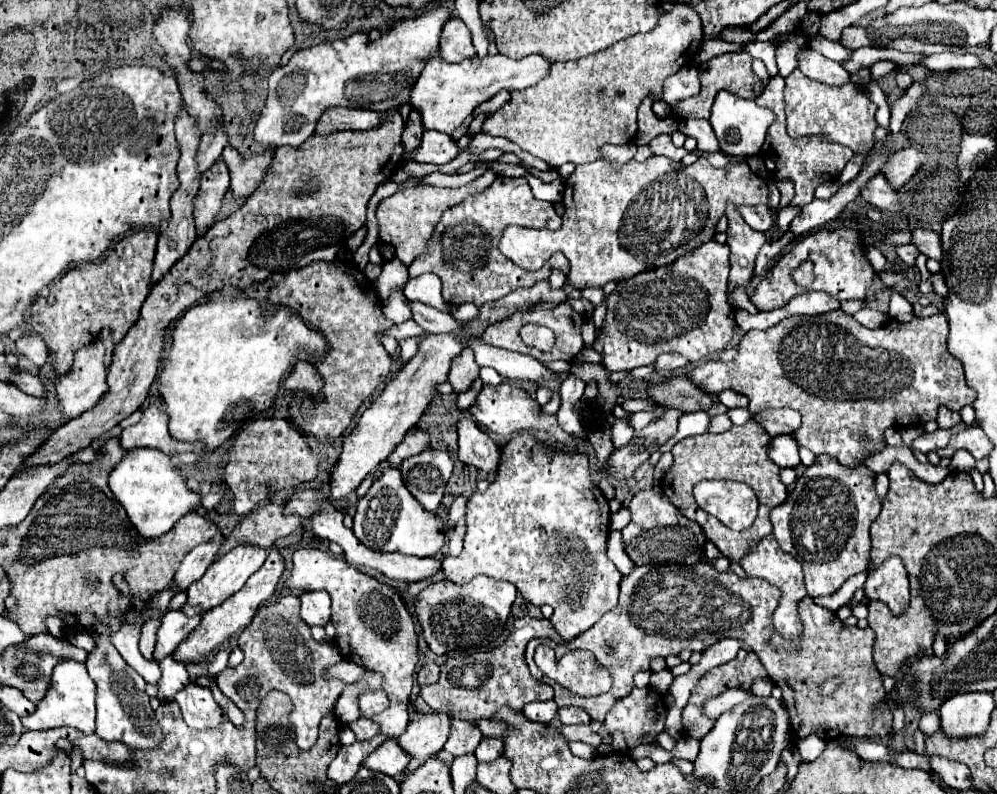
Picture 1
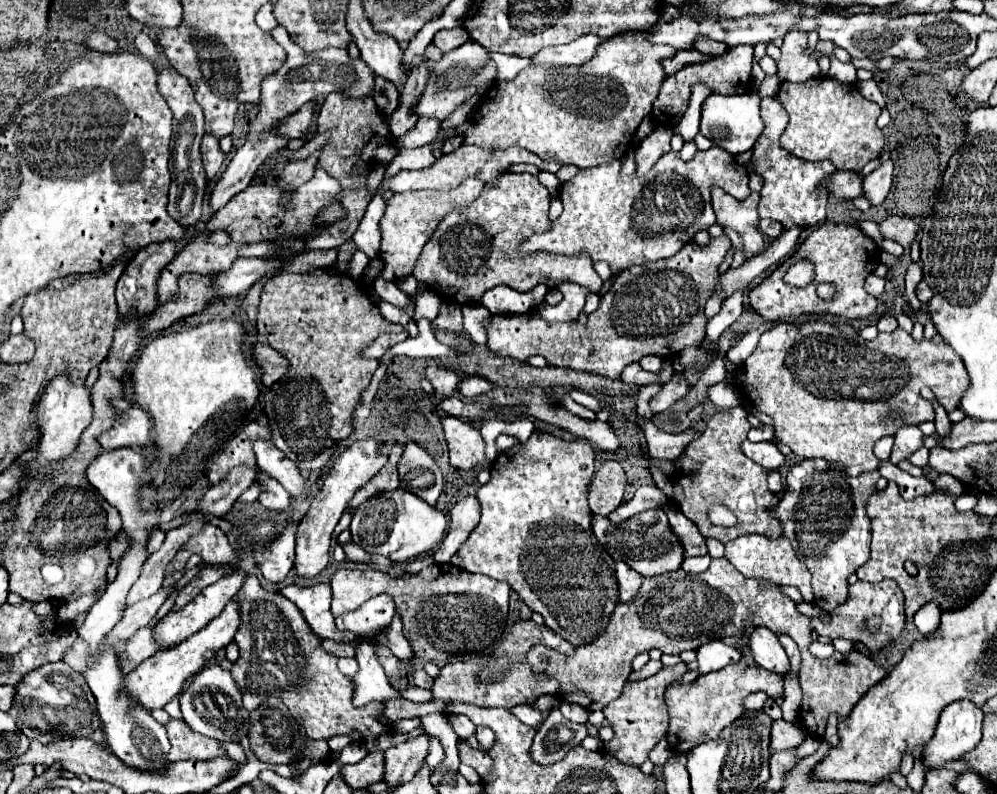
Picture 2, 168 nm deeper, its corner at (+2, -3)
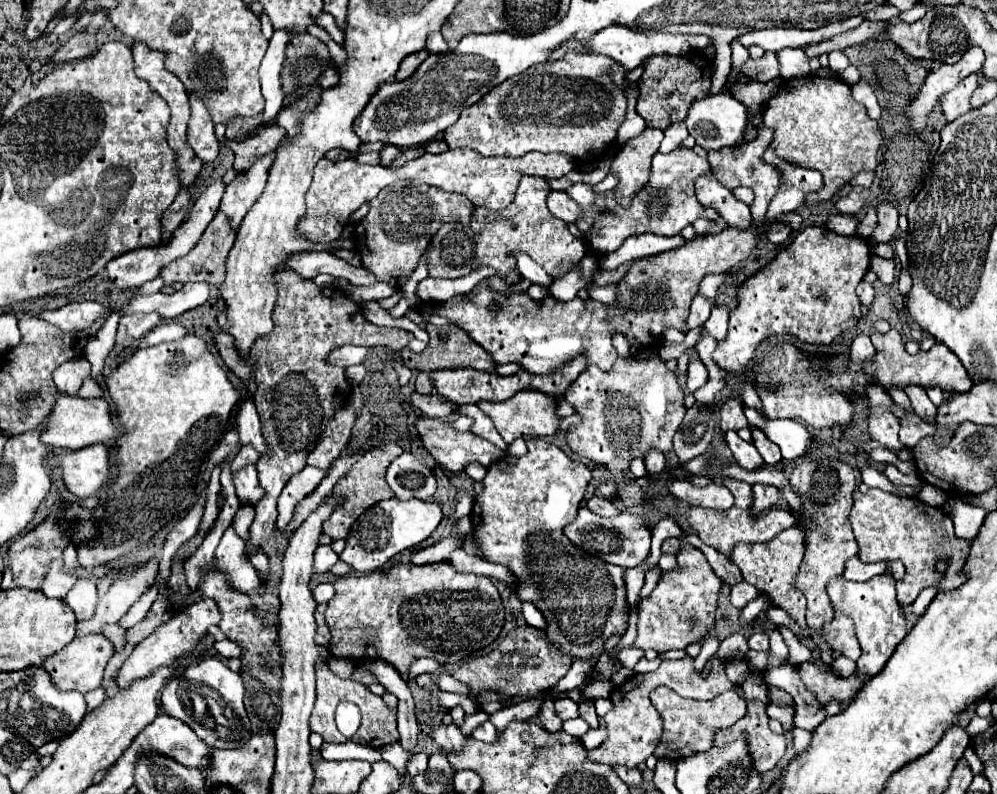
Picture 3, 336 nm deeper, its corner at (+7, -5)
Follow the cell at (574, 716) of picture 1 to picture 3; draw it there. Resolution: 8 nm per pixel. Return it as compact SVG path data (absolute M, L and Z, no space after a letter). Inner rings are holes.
M565 698L565 700L555 700L555 712L561 720L569 720L569 718L577 718L577 702Z

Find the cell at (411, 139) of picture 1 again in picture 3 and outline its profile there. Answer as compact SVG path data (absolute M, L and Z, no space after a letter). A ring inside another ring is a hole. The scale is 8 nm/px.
M419 50L419 52L415 52L415 54L407 56L407 58L401 62L401 66L399 66L399 70L397 70L395 80L405 80L405 78L409 78L409 76L419 68L419 64L421 64L427 56L429 56L429 52L427 52L427 50Z

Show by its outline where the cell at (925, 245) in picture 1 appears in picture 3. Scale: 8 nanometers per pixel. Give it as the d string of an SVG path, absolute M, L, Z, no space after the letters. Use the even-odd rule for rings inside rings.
M887 202L879 204L877 206L877 216L879 216L879 224L877 224L871 238L875 242L891 242L895 238L895 234L897 234L897 216L899 214L897 214L895 206L891 206Z

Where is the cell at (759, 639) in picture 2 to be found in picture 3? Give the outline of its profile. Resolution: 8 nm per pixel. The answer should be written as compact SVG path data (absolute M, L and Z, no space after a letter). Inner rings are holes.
M763 629L763 631L769 635L771 640L771 660L769 660L769 668L775 668L775 666L781 666L783 660L787 658L787 646L783 642L783 636L779 634L778 629Z

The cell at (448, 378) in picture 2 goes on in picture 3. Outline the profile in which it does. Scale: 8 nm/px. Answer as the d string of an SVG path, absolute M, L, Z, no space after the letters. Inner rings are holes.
M419 372L417 374L417 378L415 378L415 390L419 394L431 394L433 392L433 386L431 386L431 382L427 378L427 372Z

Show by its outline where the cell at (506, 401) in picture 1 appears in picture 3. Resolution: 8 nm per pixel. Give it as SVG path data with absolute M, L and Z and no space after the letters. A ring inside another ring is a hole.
M411 392L409 400L415 408L423 412L423 416L429 416L429 418L445 420L449 414L453 414L453 404L447 402L443 396L421 396L417 392Z

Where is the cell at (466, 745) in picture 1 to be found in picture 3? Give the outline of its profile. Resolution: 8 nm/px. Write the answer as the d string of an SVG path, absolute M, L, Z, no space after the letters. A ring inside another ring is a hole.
M413 754L413 758L407 762L407 772L411 776L417 776L427 770L427 754Z

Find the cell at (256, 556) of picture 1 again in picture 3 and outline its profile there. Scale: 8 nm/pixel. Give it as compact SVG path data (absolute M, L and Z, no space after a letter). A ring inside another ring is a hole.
M201 600L193 606L177 612L171 620L161 624L149 638L145 638L139 646L135 646L133 654L123 662L123 666L117 672L117 678L115 678L117 686L129 688L131 682L151 676L157 668L163 668L163 666L175 668L179 658L189 656L195 650L195 646L199 644L199 640L209 632L209 626L219 624L219 620L221 620L221 614L219 614L219 608L215 606L213 600Z

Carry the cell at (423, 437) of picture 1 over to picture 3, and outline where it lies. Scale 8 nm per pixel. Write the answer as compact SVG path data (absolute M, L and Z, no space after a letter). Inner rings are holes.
M385 444L385 446L379 446L379 448L371 448L371 450L367 450L357 462L355 462L355 466L343 476L343 478L339 478L339 482L335 484L335 488L333 488L333 496L337 496L337 498L343 498L343 502L333 510L333 514L323 522L323 526L321 526L321 530L323 530L323 534L327 534L327 536L331 536L331 540L345 540L347 536L349 536L349 530L351 530L351 526L353 526L353 522L367 510L367 508L371 508L373 504L377 504L377 502L381 502L381 500L389 500L389 498L393 498L395 494L393 494L393 490L387 486L387 482L385 482L385 470L387 470L387 466L401 454L403 450L401 450L401 446L397 446L397 444Z

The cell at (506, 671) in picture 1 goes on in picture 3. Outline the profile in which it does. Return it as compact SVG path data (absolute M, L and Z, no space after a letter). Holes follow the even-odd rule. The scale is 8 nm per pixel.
M521 626L511 630L495 650L491 650L485 656L473 658L463 666L457 666L451 674L471 688L469 698L475 704L501 702L501 700L505 702L517 694L535 696L541 690L555 688L557 682L569 672L571 662L573 662L571 658L559 654L559 650L555 650L555 646L549 644L549 638L545 636L543 630Z

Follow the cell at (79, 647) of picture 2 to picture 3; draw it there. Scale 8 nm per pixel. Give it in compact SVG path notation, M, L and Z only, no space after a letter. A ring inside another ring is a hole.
M93 634L87 638L75 638L63 650L59 650L59 654L53 654L51 658L47 658L43 666L59 690L77 690L85 694L101 686L105 666L113 654L115 654L113 644L103 634Z

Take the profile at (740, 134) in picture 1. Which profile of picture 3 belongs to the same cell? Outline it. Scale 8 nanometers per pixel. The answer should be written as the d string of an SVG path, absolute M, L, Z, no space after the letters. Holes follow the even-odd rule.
M727 92L709 94L703 100L695 100L689 106L685 124L687 124L689 134L695 138L695 142L701 148L705 148L707 152L719 150L723 146L735 146L743 140L743 132L745 132L745 126L747 126L747 108Z

